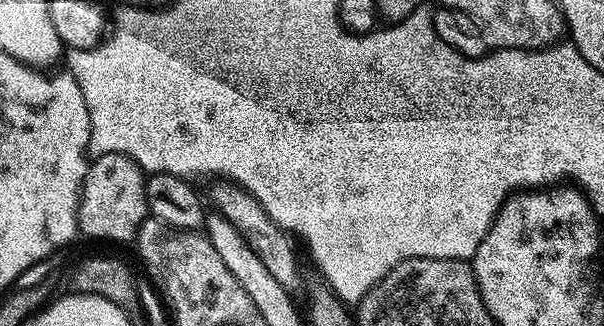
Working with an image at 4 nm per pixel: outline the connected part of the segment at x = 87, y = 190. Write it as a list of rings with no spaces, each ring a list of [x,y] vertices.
[[[105,153],[96,158],[85,172],[85,182],[81,184],[81,202],[77,204],[77,227],[82,234],[98,237],[101,241],[129,241],[137,236],[146,219],[150,216],[147,195],[145,194],[146,174],[129,157],[121,153]]]

